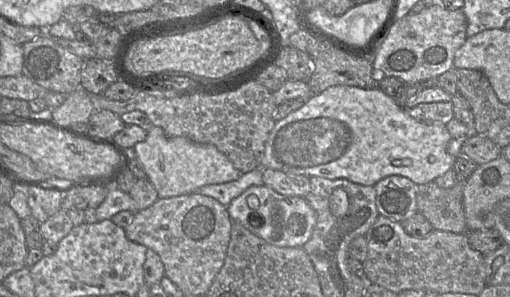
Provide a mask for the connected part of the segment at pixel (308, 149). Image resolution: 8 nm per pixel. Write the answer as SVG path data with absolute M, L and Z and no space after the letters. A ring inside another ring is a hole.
M337 85L313 95L300 109L275 123L259 168L330 180L347 179L364 186L375 186L388 176L400 175L421 185L434 181L453 168L456 158L447 152L450 139L445 124L426 124L416 120L379 88Z

